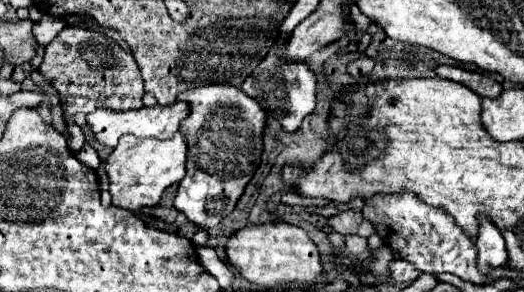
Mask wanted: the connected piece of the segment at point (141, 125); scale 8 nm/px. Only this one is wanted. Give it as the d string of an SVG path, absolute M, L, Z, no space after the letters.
M177 101L173 105L167 105L167 107L161 107L161 105L155 105L155 107L143 107L143 109L135 109L135 111L105 111L105 109L99 109L99 111L93 111L87 115L87 129L91 131L93 139L109 149L113 149L119 141L121 135L127 135L127 133L133 133L135 137L155 137L155 139L169 139L173 137L177 131L179 131L179 123L189 115L189 107L183 103L183 101Z

